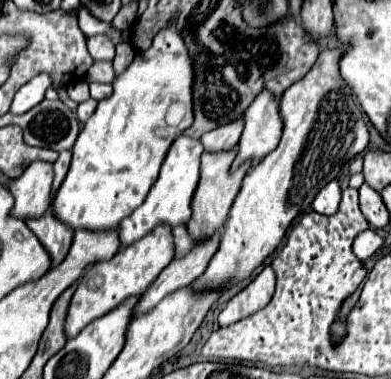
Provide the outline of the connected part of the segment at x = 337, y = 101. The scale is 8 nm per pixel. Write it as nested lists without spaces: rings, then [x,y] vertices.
[[[345,47],[323,49],[309,73],[283,93],[281,117],[285,129],[281,143],[243,179],[241,191],[223,227],[221,245],[207,271],[191,283],[191,287],[231,287],[249,277],[253,269],[275,251],[293,219],[309,209],[317,191],[339,175],[345,161],[357,157],[369,145],[369,129],[363,111],[353,91],[339,75],[343,51]]]

